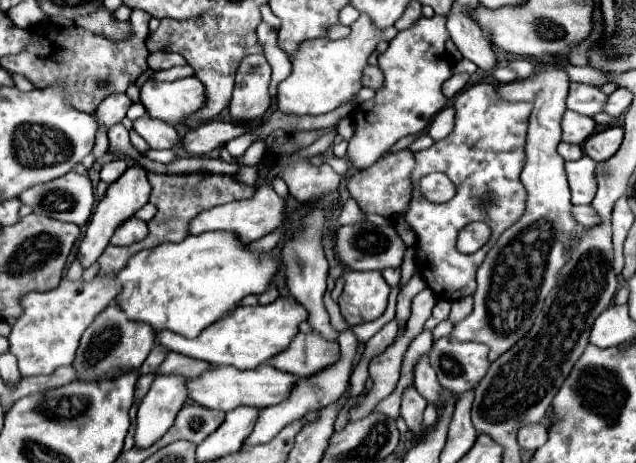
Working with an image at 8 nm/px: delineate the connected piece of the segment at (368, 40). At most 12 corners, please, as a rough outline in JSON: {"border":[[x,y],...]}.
{"border":[[367,16],[341,40],[315,38],[279,84],[283,114],[319,116],[349,102],[379,40]]}

